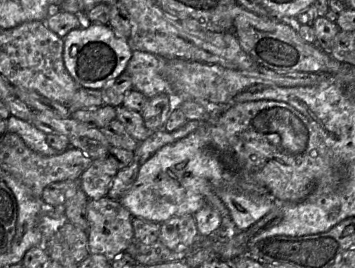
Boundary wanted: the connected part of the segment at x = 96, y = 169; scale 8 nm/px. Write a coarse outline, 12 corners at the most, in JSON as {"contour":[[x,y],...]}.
{"contour":[[114,158],[95,159],[80,176],[89,200],[105,197],[118,171]]}

